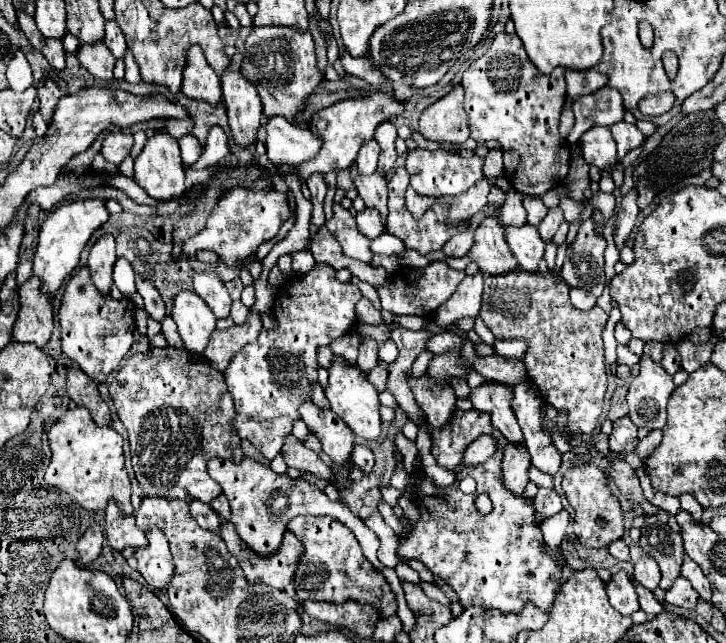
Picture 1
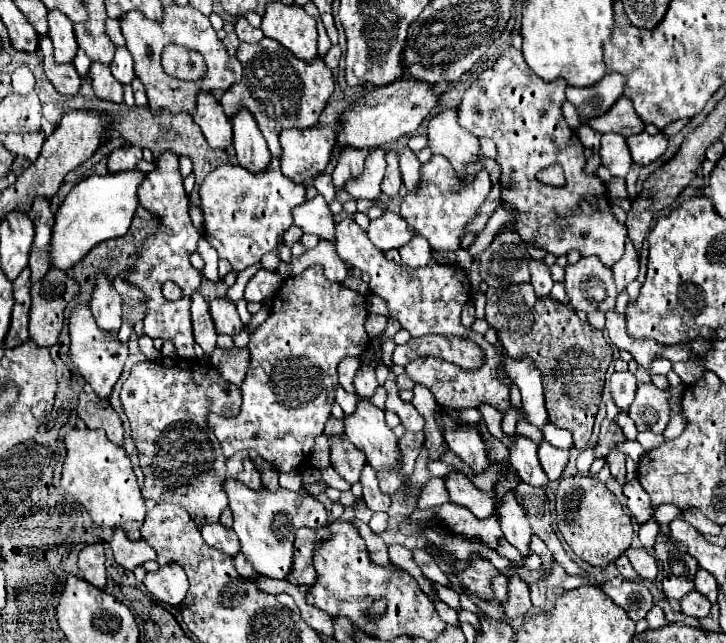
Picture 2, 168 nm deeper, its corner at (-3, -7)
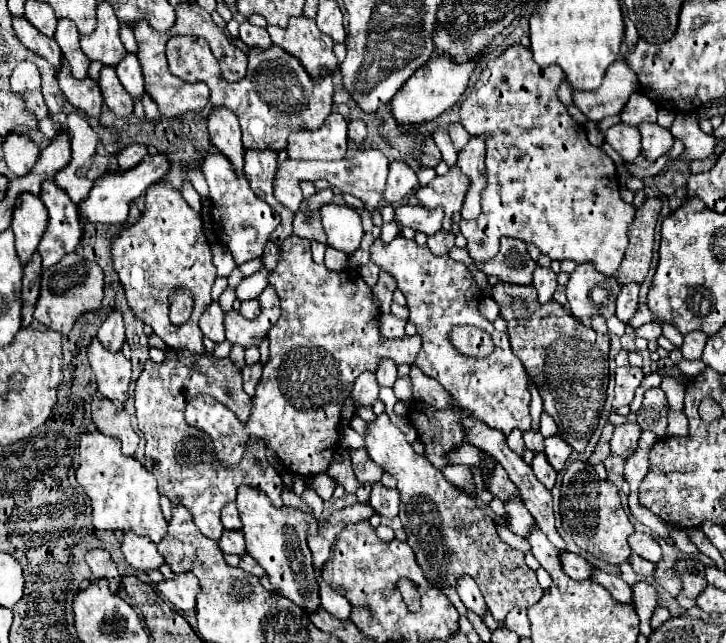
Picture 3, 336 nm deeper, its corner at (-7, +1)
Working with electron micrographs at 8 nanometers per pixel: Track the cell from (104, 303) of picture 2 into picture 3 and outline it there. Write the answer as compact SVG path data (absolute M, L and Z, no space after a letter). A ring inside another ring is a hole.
M111 310L107 314L107 318L103 320L103 324L97 332L97 338L107 350L121 350L121 346L125 342L125 328L123 328L121 312Z

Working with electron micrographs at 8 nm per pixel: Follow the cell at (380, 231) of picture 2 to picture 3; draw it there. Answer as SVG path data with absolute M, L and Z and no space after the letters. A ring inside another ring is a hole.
M411 204L397 206L395 218L391 222L383 222L381 226L381 240L391 242L395 236L401 234L405 226L431 236L441 230L441 210L421 210L421 206Z

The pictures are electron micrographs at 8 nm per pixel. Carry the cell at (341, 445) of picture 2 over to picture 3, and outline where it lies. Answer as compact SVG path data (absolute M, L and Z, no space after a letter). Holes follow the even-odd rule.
M363 448L351 450L349 454L351 454L353 470L355 470L355 476L357 476L359 482L369 482L369 484L373 484L373 482L381 480L381 474L383 474L381 466L377 466L377 464L365 454Z

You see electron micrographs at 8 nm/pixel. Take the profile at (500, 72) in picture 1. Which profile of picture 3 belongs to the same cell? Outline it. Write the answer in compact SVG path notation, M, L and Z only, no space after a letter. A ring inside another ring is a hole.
M513 44L509 46L503 54L499 54L495 60L491 60L487 64L487 68L481 72L477 84L473 86L471 94L461 102L461 108L459 108L459 114L461 114L461 124L465 126L465 130L471 134L471 136L481 136L483 132L489 132L491 138L487 140L487 158L485 158L485 166L487 166L487 172L489 172L489 180L487 180L487 188L485 188L485 194L483 194L483 212L479 214L479 218L475 220L461 220L459 222L459 228L461 228L461 234L467 238L467 250L471 254L471 258L475 262L487 262L491 260L497 250L499 250L499 238L501 236L513 236L513 238L521 238L529 244L535 244L541 254L547 254L549 258L553 260L565 260L565 258L571 258L575 260L577 264L581 262L593 262L597 266L597 270L603 270L603 274L617 274L619 266L621 266L621 260L623 260L623 254L629 246L629 238L627 238L627 232L629 232L629 226L633 222L633 216L635 216L635 208L625 204L619 196L619 176L617 176L617 170L615 170L615 164L613 160L599 148L599 146L593 146L589 144L587 140L587 134L585 134L585 128L579 126L567 112L567 108L559 102L557 98L557 88L559 84L565 80L565 74L559 66L547 66L547 68L541 68L537 66L537 62L533 62L533 56L531 56L531 50L521 46L521 44Z

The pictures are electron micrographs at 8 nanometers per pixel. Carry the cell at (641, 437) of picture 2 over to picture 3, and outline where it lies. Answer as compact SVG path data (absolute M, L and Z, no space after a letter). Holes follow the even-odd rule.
M669 412L669 424L667 424L667 436L685 437L688 435L687 418L683 412Z

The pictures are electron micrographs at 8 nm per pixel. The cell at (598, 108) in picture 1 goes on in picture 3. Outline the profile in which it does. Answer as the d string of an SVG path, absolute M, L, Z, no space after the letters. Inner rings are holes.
M635 92L631 94L629 102L621 110L621 122L629 126L637 126L641 122L657 122L657 106L651 98L645 98L645 94Z

